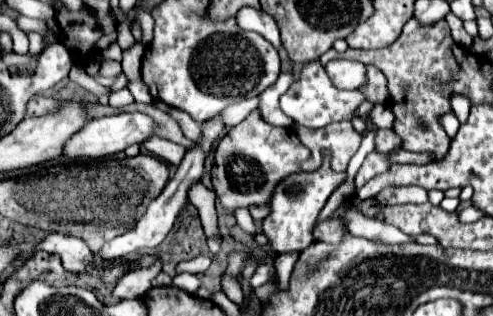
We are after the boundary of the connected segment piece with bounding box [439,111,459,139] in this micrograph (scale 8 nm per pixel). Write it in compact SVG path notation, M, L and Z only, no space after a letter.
M445 113L443 117L441 117L441 121L439 121L441 125L443 125L443 129L445 129L445 133L453 139L455 137L455 133L457 133L457 129L459 129L459 121L457 121L457 117L455 117L455 113Z

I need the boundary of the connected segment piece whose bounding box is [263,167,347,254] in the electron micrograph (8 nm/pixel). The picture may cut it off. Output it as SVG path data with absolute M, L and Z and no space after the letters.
M321 167L315 173L291 175L289 179L285 179L285 183L281 183L281 187L277 187L277 195L273 195L273 203L269 205L271 215L263 219L263 233L269 237L277 253L302 251L315 241L313 229L319 211L323 209L329 195L345 181L345 177L345 173L335 173L331 169Z

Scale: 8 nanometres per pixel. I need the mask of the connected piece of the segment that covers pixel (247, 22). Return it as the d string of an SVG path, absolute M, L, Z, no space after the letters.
M244 7L237 14L237 24L241 29L246 31L257 31L261 33L271 45L275 45L275 49L281 47L279 41L279 27L277 23L271 19L271 15L267 15L265 11L257 11L252 7Z

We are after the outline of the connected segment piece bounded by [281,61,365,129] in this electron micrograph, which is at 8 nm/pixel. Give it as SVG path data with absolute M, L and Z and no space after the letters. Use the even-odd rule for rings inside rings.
M317 61L317 63L303 65L303 71L299 73L297 83L293 83L293 87L281 97L281 111L289 115L297 125L317 129L317 127L327 127L329 123L335 123L335 121L353 121L355 111L363 101L365 101L365 95L361 91L337 89L331 83L329 75L325 73L323 65Z

